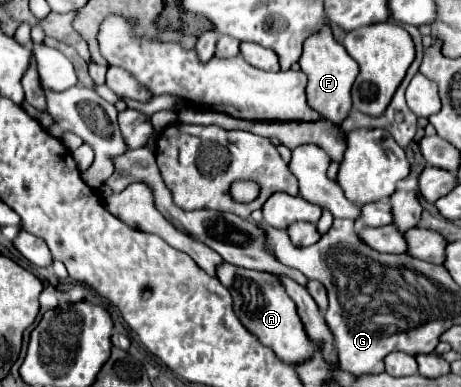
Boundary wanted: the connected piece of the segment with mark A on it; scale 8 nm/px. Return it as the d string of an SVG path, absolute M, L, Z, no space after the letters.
M222 263L216 271L218 271L216 277L220 279L220 283L230 289L230 295L234 301L234 313L238 315L242 325L250 333L254 333L254 337L258 337L258 341L264 347L270 347L282 363L296 367L308 361L310 357L314 357L316 353L320 353L320 343L308 337L298 317L294 301L286 295L284 287L276 277L272 277L272 273L252 271L230 263Z

